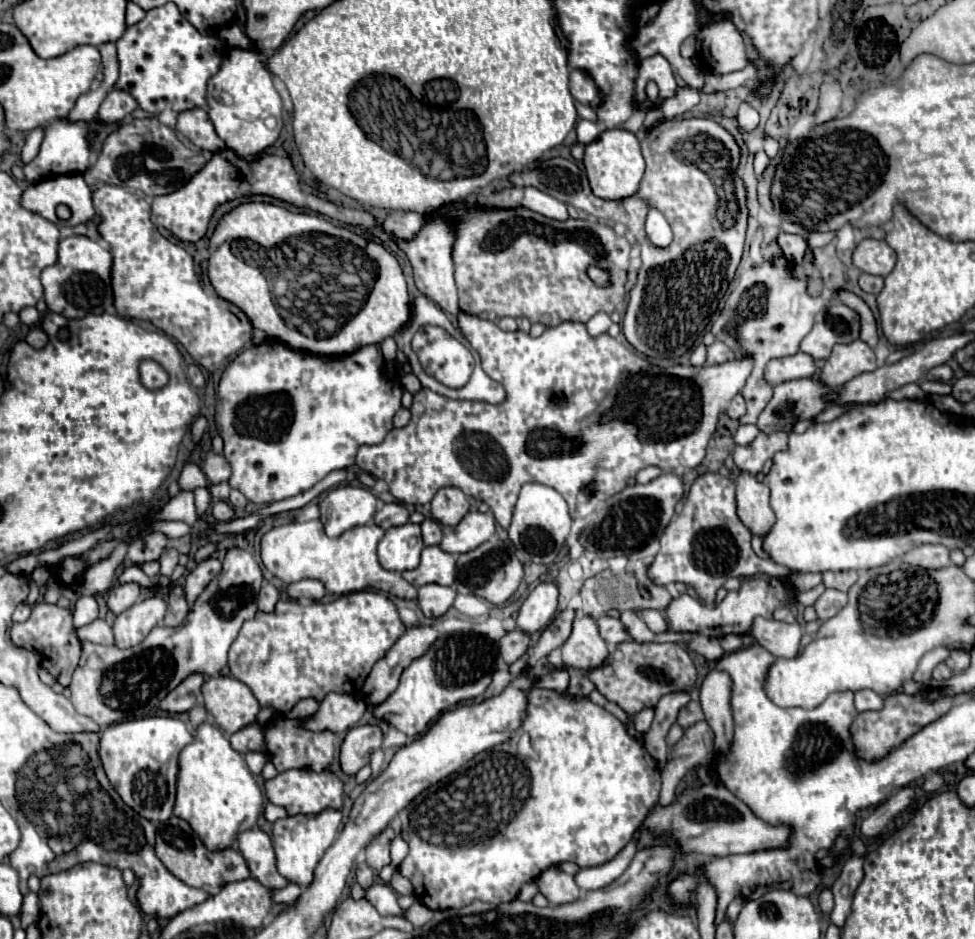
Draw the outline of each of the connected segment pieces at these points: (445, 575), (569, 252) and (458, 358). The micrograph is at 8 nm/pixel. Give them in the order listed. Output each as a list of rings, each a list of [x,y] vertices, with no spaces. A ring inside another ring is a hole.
[[[425,547],[421,553],[421,563],[417,569],[405,571],[403,579],[413,587],[437,583],[437,585],[453,585],[455,581],[455,557],[451,553],[441,551],[439,547]]]
[[[529,209],[473,213],[453,247],[459,309],[479,319],[527,317],[531,323],[555,327],[563,321],[587,323],[595,313],[613,313],[625,297],[625,279],[631,245],[595,217],[587,221],[553,221]],[[597,265],[609,271],[609,285],[595,285],[587,269]]]
[[[433,325],[421,327],[415,333],[411,347],[417,353],[423,371],[443,385],[457,389],[469,381],[475,363],[473,355],[465,345],[445,333],[445,329]]]

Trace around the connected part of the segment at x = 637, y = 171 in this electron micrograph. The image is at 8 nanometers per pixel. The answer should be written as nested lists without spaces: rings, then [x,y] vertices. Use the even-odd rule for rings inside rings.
[[[623,129],[603,131],[595,141],[591,141],[585,147],[583,165],[585,165],[587,179],[591,183],[593,195],[607,201],[621,201],[621,199],[633,197],[639,191],[639,183],[645,173],[645,161],[639,149],[639,141],[633,133]]]

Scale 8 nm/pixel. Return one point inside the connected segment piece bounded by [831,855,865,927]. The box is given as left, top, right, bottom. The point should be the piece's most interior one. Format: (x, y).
(852, 874)

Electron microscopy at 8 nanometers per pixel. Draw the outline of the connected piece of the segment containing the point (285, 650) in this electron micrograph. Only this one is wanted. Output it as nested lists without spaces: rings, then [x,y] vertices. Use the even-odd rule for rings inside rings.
[[[359,591],[343,595],[331,603],[299,605],[297,601],[277,601],[271,613],[259,611],[251,621],[245,621],[239,637],[229,649],[231,677],[243,681],[257,697],[261,708],[273,707],[279,714],[293,709],[301,699],[313,697],[323,701],[327,693],[359,695],[371,667],[387,655],[395,641],[405,633],[405,625],[399,619],[397,607],[389,597],[377,597],[375,591]]]

